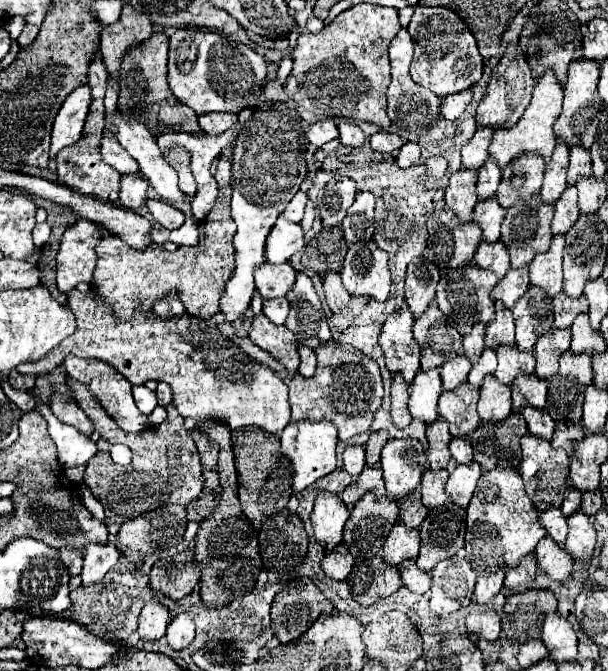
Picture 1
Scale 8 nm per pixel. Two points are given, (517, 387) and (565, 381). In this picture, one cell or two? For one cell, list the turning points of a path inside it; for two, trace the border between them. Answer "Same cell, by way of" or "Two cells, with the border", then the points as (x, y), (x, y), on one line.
Two cells, with the border (545, 409), (545, 405), (547, 404), (547, 393), (549, 386), (548, 380)

